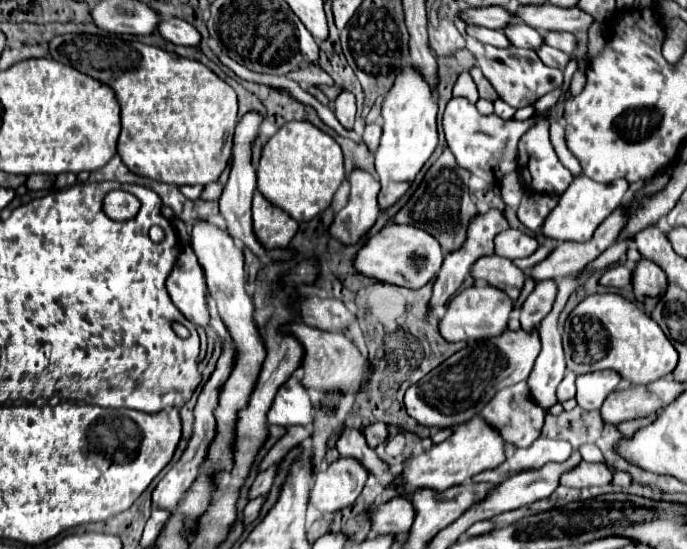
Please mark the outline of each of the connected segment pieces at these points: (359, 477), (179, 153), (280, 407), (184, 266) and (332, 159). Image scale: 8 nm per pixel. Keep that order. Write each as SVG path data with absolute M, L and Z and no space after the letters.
M336 459L326 467L324 473L316 473L314 487L310 491L310 505L320 511L344 509L362 493L366 479L368 471L362 467L362 463L358 463L358 459Z
M68 33L48 45L54 61L70 65L114 89L122 109L118 155L136 175L168 185L218 181L234 143L236 93L200 61L122 37Z
M296 371L290 381L286 381L270 407L268 413L270 425L310 425L312 423L312 403L308 391L300 383L300 371Z
M182 247L170 277L166 279L166 289L178 311L194 325L208 325L206 311L206 283L202 267L190 247Z
M290 121L280 127L264 145L258 161L258 191L296 221L310 221L320 215L342 183L344 157L338 143L306 121Z

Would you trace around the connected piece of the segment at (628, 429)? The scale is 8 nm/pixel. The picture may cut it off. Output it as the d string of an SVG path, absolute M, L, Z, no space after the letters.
M656 411L654 415L648 415L648 417L636 419L636 421L620 423L620 425L616 425L616 427L618 427L618 431L622 431L622 437L624 437L624 439L632 439L632 437L634 437L634 433L636 433L638 429L642 429L642 427L646 427L646 425L654 423L654 421L656 421L656 417L658 417L658 413L660 413L660 411Z

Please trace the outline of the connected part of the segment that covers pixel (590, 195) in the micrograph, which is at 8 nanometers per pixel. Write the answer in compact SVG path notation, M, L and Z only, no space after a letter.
M576 175L570 187L560 197L558 205L550 215L546 217L546 223L542 227L544 235L558 241L588 241L596 227L616 209L622 205L626 193L630 189L630 183L626 179L618 179L614 183L594 183L592 179L586 179L586 175Z

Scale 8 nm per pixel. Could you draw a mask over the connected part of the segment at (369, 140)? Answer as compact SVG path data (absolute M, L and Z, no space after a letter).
M370 123L370 125L366 125L362 139L364 139L364 143L366 143L368 151L372 151L372 153L374 153L374 151L378 149L380 135L382 135L382 127L380 127L380 123Z

